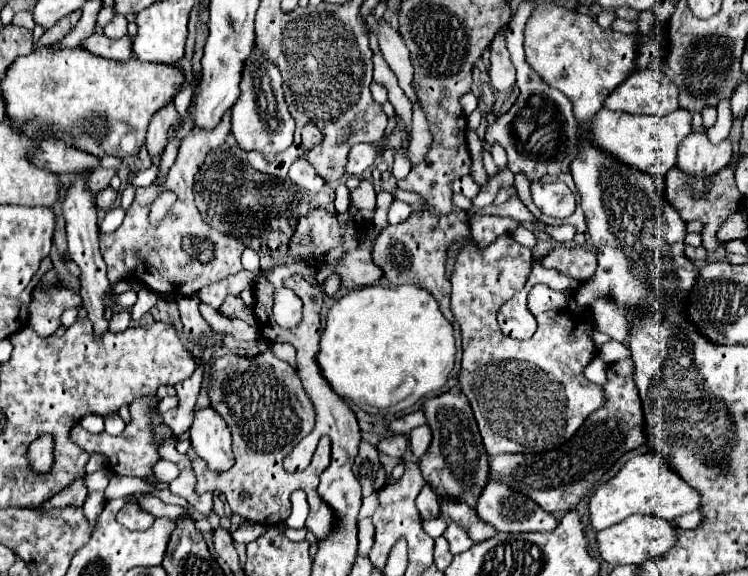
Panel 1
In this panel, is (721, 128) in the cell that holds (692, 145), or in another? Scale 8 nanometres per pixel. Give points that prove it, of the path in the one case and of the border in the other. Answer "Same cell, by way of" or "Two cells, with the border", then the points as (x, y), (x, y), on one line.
Two cells, with the border (708, 128), (708, 137), (712, 143), (718, 144), (728, 137)

